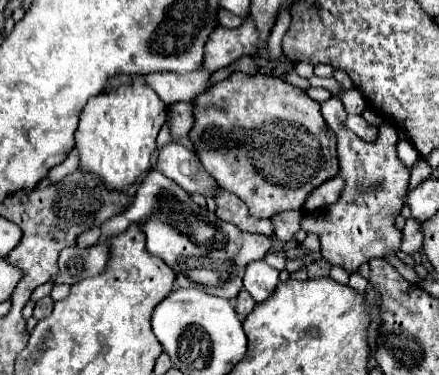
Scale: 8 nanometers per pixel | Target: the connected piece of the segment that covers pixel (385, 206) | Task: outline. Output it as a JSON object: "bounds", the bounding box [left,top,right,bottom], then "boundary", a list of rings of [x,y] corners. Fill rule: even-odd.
{"bounds":[300,97,410,273],"boundary":[[[338,97],[324,101],[322,113],[328,121],[328,127],[338,137],[340,177],[344,179],[344,189],[336,203],[316,213],[304,213],[300,225],[306,233],[318,235],[320,253],[326,263],[346,267],[348,273],[354,273],[362,263],[368,263],[374,257],[386,257],[400,249],[402,233],[396,231],[394,219],[402,211],[404,195],[408,193],[410,171],[396,153],[398,135],[394,126],[382,124],[379,127],[378,141],[366,143],[358,135],[348,131],[348,127],[344,127],[348,113]]]}

